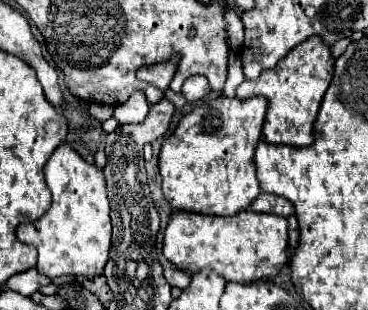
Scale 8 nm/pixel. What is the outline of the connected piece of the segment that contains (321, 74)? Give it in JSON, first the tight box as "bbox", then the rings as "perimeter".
{"bbox":[237,36,333,146],"perimeter":[[[311,36],[293,48],[275,68],[261,72],[257,80],[245,80],[237,88],[237,98],[265,96],[269,100],[269,110],[263,124],[261,140],[269,144],[289,144],[289,146],[309,146],[313,144],[315,118],[321,100],[333,78],[333,56],[329,46],[323,44],[319,36]]]}

